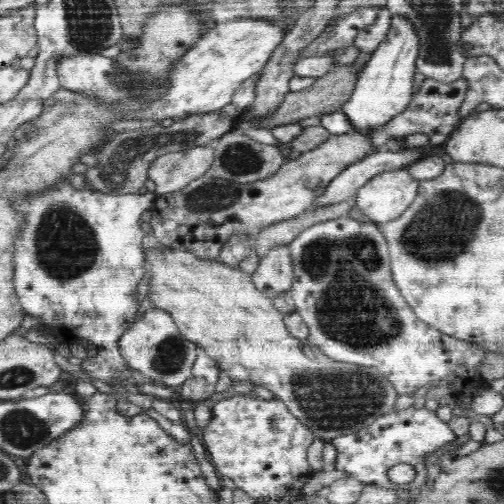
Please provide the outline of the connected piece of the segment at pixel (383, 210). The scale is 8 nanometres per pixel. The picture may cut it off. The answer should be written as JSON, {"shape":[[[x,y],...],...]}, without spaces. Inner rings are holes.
{"shape":[[[407,168],[377,174],[358,189],[355,202],[374,223],[396,220],[417,197],[419,180]]]}

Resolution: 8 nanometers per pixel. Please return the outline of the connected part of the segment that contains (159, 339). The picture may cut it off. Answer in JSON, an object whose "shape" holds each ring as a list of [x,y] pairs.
{"shape":[[[148,310],[120,338],[118,348],[128,367],[164,386],[176,390],[191,376],[196,363],[198,347],[180,333],[170,314],[164,310]]]}

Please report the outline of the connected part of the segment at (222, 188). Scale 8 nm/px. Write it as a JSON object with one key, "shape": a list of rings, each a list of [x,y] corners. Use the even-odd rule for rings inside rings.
{"shape":[[[353,130],[348,134],[331,135],[318,148],[301,153],[298,158],[289,162],[286,160],[274,176],[264,180],[240,184],[240,182],[231,179],[216,178],[210,173],[204,174],[176,192],[156,196],[153,205],[149,208],[151,212],[151,221],[149,223],[153,228],[152,234],[160,244],[168,246],[169,249],[176,250],[177,247],[183,247],[184,250],[190,250],[192,254],[198,255],[200,259],[217,260],[222,246],[234,234],[235,236],[255,238],[266,226],[288,218],[294,218],[302,212],[310,210],[314,199],[324,192],[325,186],[333,178],[336,178],[340,172],[351,164],[362,160],[374,151],[376,150],[373,150],[369,136],[365,132]]]}

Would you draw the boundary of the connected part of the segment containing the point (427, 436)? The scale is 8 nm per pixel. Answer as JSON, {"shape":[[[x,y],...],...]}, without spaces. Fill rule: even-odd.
{"shape":[[[426,407],[396,410],[379,416],[368,428],[362,428],[356,434],[333,439],[331,443],[337,449],[335,468],[348,472],[366,485],[396,490],[410,490],[423,486],[426,482],[425,458],[436,449],[456,440],[456,434],[450,425],[440,419],[436,413]],[[394,464],[411,464],[416,471],[414,478],[399,485],[388,477],[388,470]]]}

